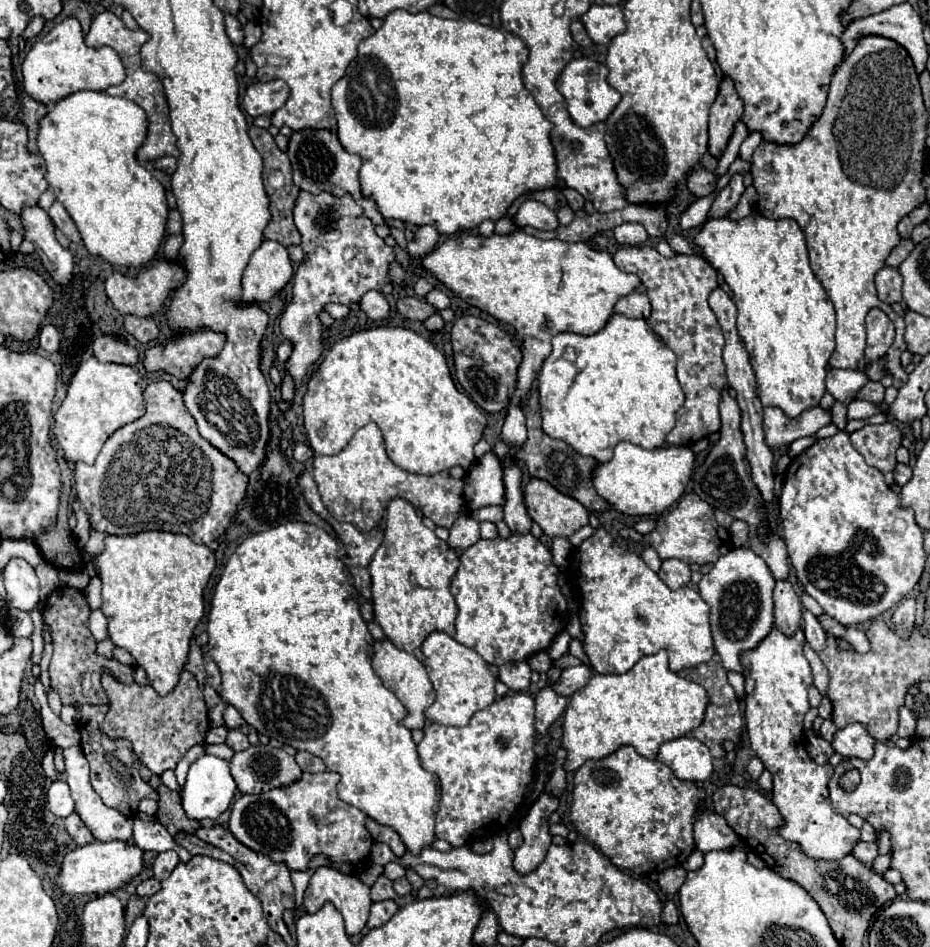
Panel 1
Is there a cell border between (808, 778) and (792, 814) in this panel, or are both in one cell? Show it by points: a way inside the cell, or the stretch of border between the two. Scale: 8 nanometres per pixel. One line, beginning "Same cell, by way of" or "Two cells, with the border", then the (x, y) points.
Same cell, by way of (816, 780), (808, 805)

